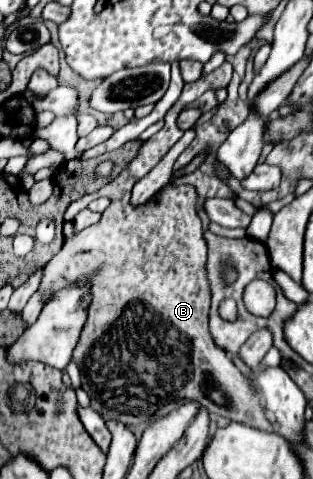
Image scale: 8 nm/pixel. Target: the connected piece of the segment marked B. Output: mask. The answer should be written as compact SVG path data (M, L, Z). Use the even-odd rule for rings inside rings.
M224 61L212 73L206 73L198 81L184 85L182 95L164 117L166 125L140 147L138 155L120 171L118 177L114 177L110 183L100 187L99 197L110 197L110 205L102 213L102 219L96 225L90 225L84 231L73 234L74 217L99 197L92 195L93 193L86 194L69 205L64 214L64 220L68 221L68 243L64 243L64 247L44 267L44 279L40 289L50 289L52 295L58 291L58 287L64 287L64 283L72 283L72 279L84 279L84 275L88 275L92 267L102 269L100 279L96 279L96 287L92 293L88 323L84 325L72 361L78 363L82 371L82 389L88 393L92 409L98 411L104 419L120 419L120 423L126 425L142 425L142 423L150 423L156 411L166 403L196 399L210 413L216 413L236 423L256 427L260 431L274 431L258 389L252 387L252 381L240 373L240 369L232 363L228 355L224 355L224 351L212 347L212 337L208 335L210 291L208 291L208 279L204 275L206 247L202 237L204 231L196 213L196 201L198 201L196 189L190 185L180 185L180 187L168 185L162 189L162 193L154 203L144 203L140 207L130 205L130 191L134 183L140 177L144 177L152 169L152 165L184 135L184 131L178 129L176 125L180 111L186 105L194 103L204 91L228 87L230 79L232 79L232 65Z

